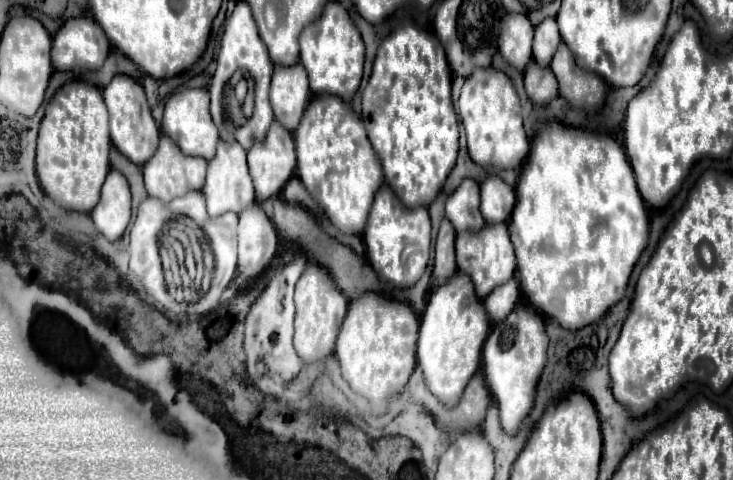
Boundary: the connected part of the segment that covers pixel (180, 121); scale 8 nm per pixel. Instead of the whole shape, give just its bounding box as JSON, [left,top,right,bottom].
[162,88,218,160]

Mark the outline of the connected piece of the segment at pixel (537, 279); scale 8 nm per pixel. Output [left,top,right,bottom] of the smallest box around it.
[508,122,648,330]

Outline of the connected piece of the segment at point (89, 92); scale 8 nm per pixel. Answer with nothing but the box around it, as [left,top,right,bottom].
[36,82,110,212]

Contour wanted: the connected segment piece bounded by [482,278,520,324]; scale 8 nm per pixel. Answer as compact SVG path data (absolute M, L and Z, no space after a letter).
M512 278L504 286L498 286L488 298L484 298L482 304L490 320L498 324L506 320L506 316L514 310L514 306L518 304L518 298L520 298L520 288L518 288L518 282Z

